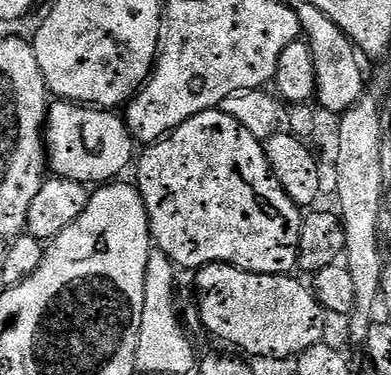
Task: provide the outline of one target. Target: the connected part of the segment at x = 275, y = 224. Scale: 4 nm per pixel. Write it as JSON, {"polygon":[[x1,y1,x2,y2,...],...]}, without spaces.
{"polygon":[[217,108,188,119,161,141,145,146,136,169,137,165,136,188,144,199,153,244,164,250,175,266,197,271,203,265,224,263,264,275,290,275,298,269,303,210,288,199,284,187,272,176,263,142,240,127,232,115]]}

